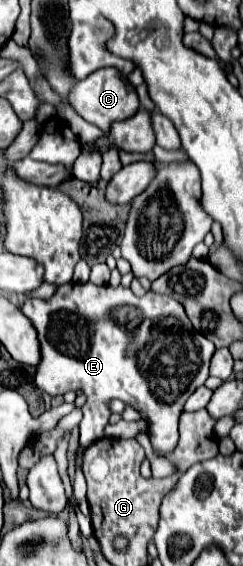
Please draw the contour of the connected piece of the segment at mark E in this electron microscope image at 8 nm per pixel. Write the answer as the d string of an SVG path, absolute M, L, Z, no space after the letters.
M67 283L55 291L49 301L27 299L21 307L23 315L35 325L41 361L35 373L35 385L49 395L65 395L67 391L83 389L87 401L83 405L81 443L89 447L93 441L103 438L104 428L109 419L109 401L121 399L147 421L147 435L157 457L165 457L177 447L179 441L179 415L187 397L205 383L209 377L209 359L215 351L215 345L193 329L191 321L185 315L185 309L179 301L169 295L159 295L147 291L143 297L131 293L129 287L111 287L111 285L93 285L93 283Z

